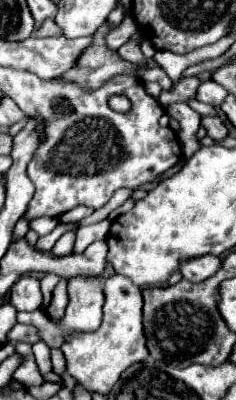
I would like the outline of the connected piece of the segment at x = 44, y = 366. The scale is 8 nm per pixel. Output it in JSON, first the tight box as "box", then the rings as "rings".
{"box":[32,340,52,374],"rings":[[[38,340],[38,342],[32,344],[32,352],[36,356],[36,364],[38,364],[40,372],[42,374],[44,372],[50,372],[52,370],[52,364],[50,364],[50,348],[42,340]]]}

